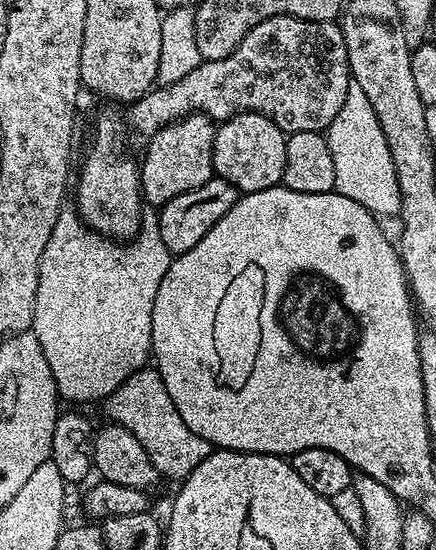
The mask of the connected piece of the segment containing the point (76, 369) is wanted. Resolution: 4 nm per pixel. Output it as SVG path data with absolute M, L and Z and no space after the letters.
M65 206L57 214L57 223L53 226L53 234L49 234L49 242L45 242L45 254L41 254L41 266L39 267L39 285L37 286L37 298L35 299L35 313L31 319L31 328L34 331L37 342L41 342L41 350L45 350L45 362L49 362L49 370L55 379L55 385L60 397L64 401L72 400L75 404L87 404L90 400L106 401L113 395L117 386L125 382L134 372L144 367L151 356L151 327L153 326L153 301L157 298L157 290L161 290L161 278L165 278L165 270L169 270L173 259L173 253L161 242L161 230L159 229L159 214L155 210L147 210L143 213L143 221L139 227L139 233L133 240L116 242L108 240L106 236L91 231L79 217L74 207Z

